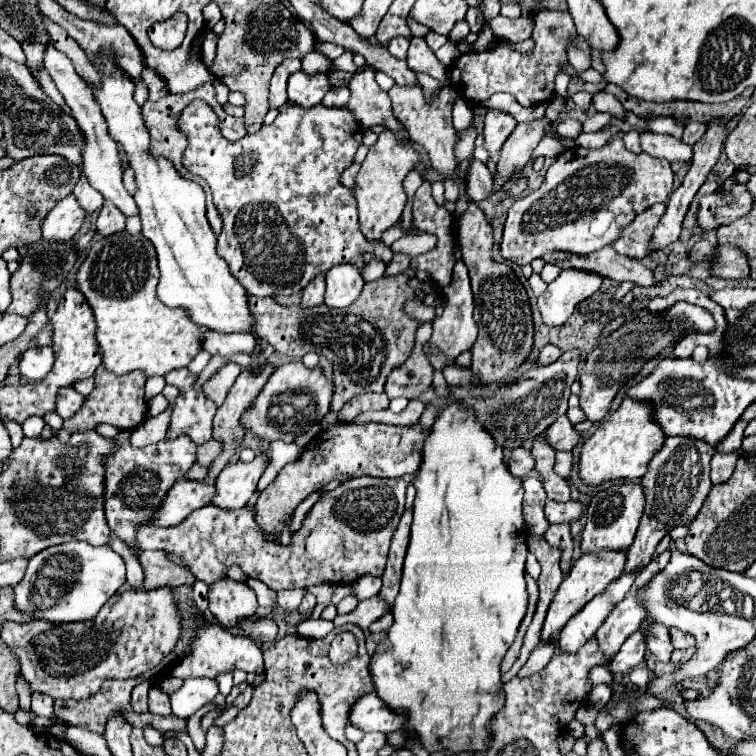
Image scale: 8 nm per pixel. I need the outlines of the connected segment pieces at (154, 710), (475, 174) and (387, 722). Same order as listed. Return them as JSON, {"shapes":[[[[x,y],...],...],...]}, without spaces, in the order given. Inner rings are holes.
{"shapes":[[[[158,686],[150,688],[148,704],[150,704],[150,714],[170,714],[170,698]]],[[[474,160],[470,166],[470,172],[466,176],[466,188],[468,188],[468,196],[476,202],[492,196],[492,174],[490,174],[488,166]]],[[[376,692],[362,696],[360,702],[356,702],[350,710],[350,724],[362,728],[364,732],[390,734],[404,728],[406,720],[406,714],[396,714],[392,708],[384,706]]]]}

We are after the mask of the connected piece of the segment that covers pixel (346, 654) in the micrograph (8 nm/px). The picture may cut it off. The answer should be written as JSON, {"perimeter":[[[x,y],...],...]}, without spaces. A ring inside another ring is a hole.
{"perimeter":[[[340,632],[330,644],[328,658],[332,664],[344,664],[348,658],[354,658],[358,654],[358,642],[352,632]]]}

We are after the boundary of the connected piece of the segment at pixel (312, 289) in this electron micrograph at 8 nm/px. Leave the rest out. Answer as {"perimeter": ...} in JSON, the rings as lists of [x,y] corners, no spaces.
{"perimeter":[[[324,274],[320,278],[314,278],[306,288],[302,296],[302,306],[318,306],[324,302]]]}

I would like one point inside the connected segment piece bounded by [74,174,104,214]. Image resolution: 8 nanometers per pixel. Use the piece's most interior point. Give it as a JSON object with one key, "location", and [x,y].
{"location":[90,199]}

